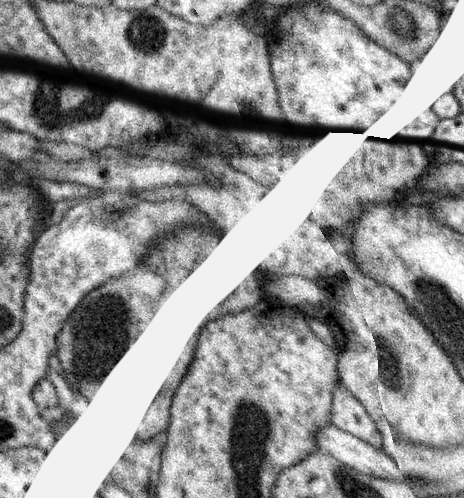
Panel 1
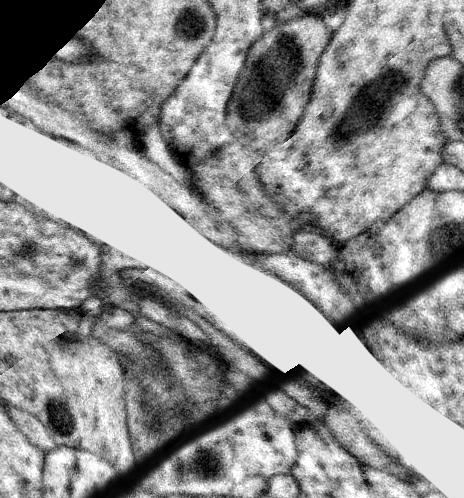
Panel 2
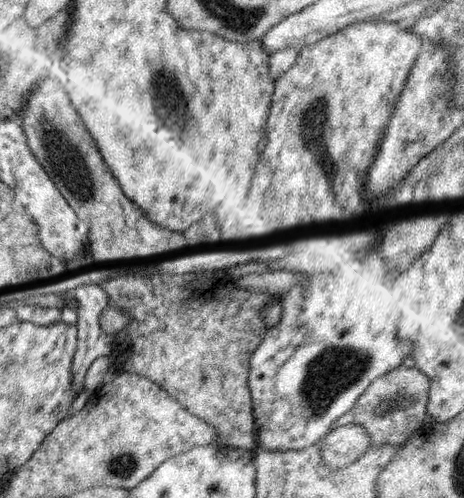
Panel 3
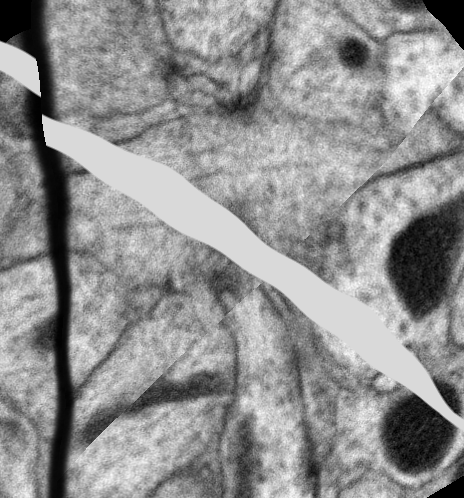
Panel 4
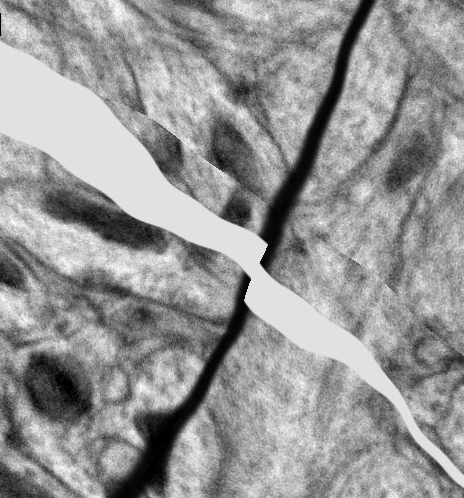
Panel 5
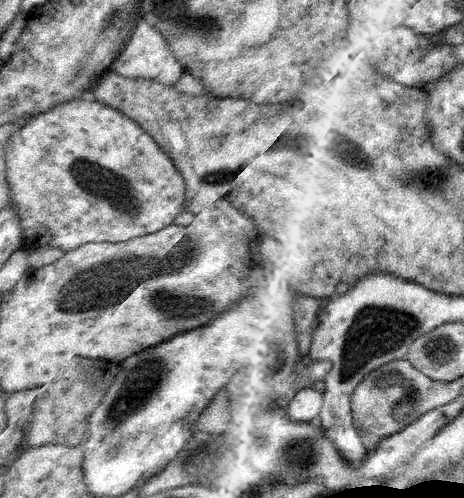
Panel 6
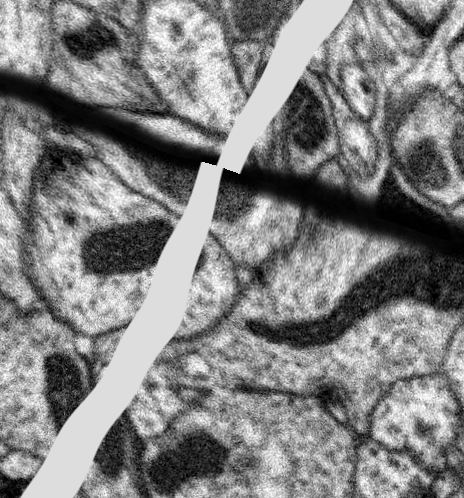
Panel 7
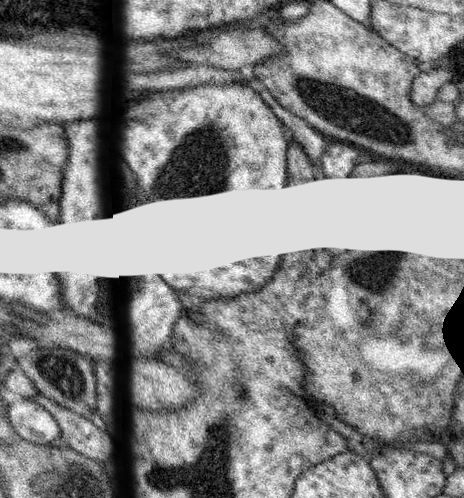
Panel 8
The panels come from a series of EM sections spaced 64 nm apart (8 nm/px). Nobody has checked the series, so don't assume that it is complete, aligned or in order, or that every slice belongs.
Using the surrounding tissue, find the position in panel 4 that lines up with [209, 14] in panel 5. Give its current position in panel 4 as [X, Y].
[41, 497]

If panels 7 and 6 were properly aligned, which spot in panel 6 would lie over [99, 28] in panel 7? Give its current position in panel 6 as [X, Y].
[70, 431]

